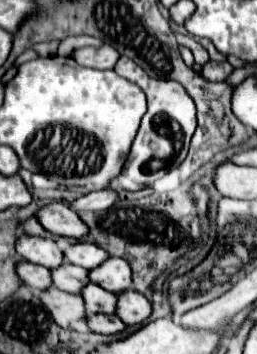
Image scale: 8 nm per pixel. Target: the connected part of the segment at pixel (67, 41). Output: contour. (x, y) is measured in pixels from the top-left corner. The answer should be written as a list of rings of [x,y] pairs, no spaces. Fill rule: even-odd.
[[[68,36],[60,42],[60,48],[58,48],[58,54],[60,56],[70,56],[72,50],[76,48],[84,48],[84,46],[94,46],[94,48],[100,48],[104,42],[100,38],[94,38],[94,36]]]

